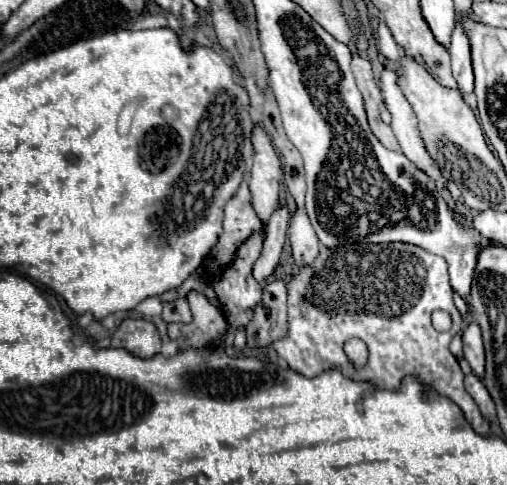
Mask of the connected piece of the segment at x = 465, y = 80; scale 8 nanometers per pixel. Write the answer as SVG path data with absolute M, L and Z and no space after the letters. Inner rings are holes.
M459 19L455 23L449 53L451 53L451 67L453 67L453 77L457 81L457 89L461 91L461 95L473 93L473 69L471 69L469 43L467 37L463 35L463 29L459 27Z

